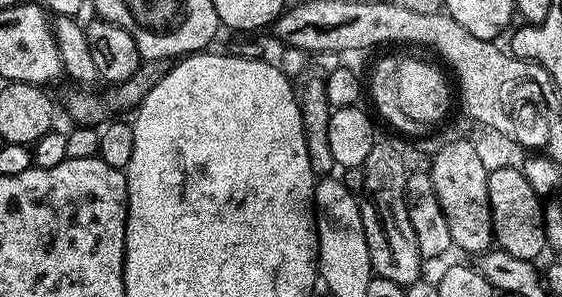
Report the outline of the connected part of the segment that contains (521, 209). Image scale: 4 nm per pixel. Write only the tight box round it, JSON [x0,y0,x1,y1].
[488,168,546,262]

